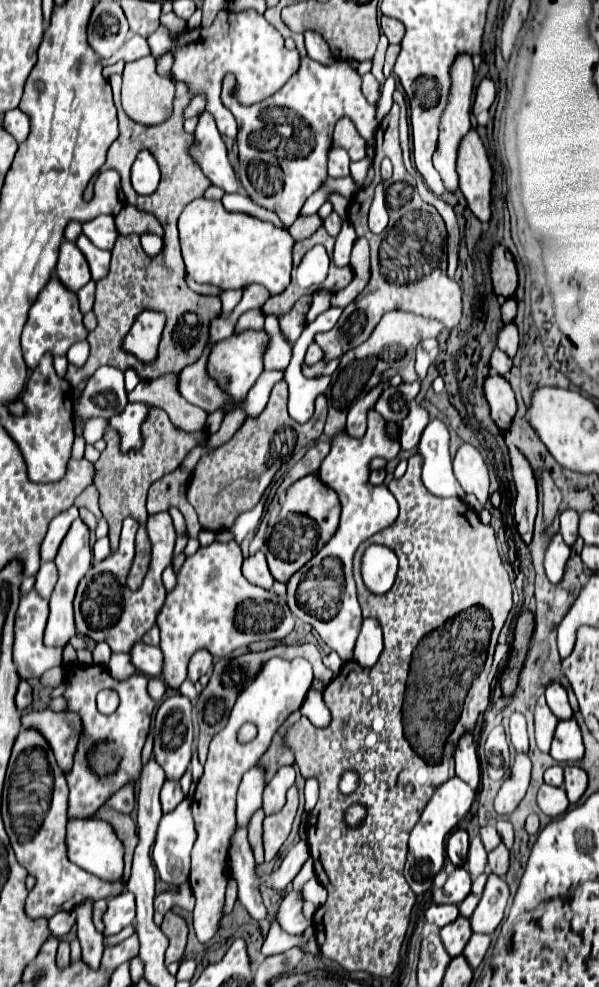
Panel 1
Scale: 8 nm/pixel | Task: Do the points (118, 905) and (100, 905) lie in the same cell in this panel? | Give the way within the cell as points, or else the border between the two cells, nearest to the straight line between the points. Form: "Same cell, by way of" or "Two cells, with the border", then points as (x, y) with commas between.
Two cells, with the border (104, 933), (103, 916), (105, 915), (105, 912), (108, 908), (107, 899)

